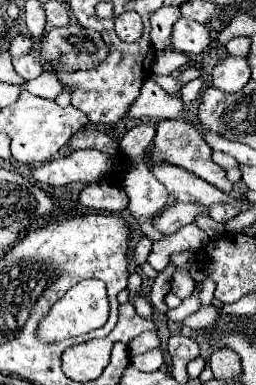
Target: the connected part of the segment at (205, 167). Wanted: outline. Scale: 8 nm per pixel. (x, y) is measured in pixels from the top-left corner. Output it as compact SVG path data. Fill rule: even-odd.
M162 120L162 122L158 122L152 146L154 146L154 150L152 150L154 160L166 160L166 162L172 162L172 164L180 164L182 168L194 172L202 180L220 188L222 192L228 192L228 194L232 192L232 182L226 178L224 168L220 168L218 164L212 162L210 146L202 140L202 136L198 134L198 130L192 124L188 124L184 120ZM172 138L176 138L176 140L172 140Z

